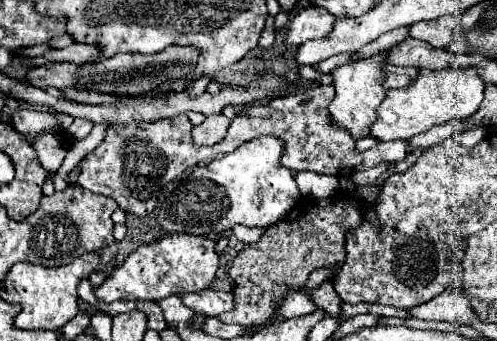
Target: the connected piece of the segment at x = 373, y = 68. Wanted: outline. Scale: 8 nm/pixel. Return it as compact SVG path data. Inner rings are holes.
M380 57L366 59L362 63L350 63L342 65L332 71L334 77L334 87L336 87L336 97L330 103L328 111L332 117L332 123L346 129L354 139L364 139L370 135L370 125L374 123L374 113L380 101L386 97L386 89L382 87L382 67L386 63Z

